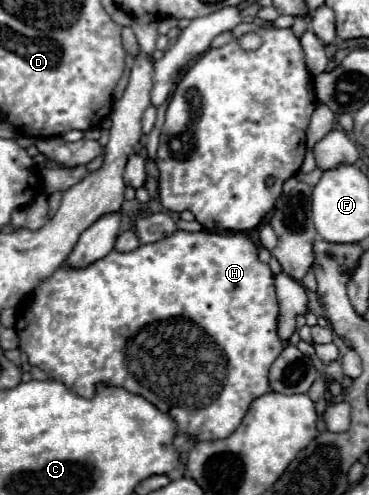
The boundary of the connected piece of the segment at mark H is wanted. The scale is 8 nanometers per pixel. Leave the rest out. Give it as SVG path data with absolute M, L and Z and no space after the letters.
M176 231L174 235L160 239L156 243L140 245L132 253L110 251L104 259L84 269L68 269L66 265L62 265L26 301L26 305L18 315L16 333L20 337L20 349L24 349L24 353L28 355L28 361L40 367L42 371L46 371L54 381L64 383L72 393L88 399L88 397L94 397L98 383L104 383L110 387L122 387L130 393L136 393L148 399L154 407L158 407L162 413L170 415L176 421L180 435L188 433L194 437L192 439L194 443L200 443L200 441L218 441L218 439L230 437L240 425L240 421L244 419L244 413L248 411L250 403L270 389L270 383L268 383L270 365L284 349L282 341L276 335L276 327L278 327L278 301L274 293L274 273L266 263L258 259L258 249L248 235Z

